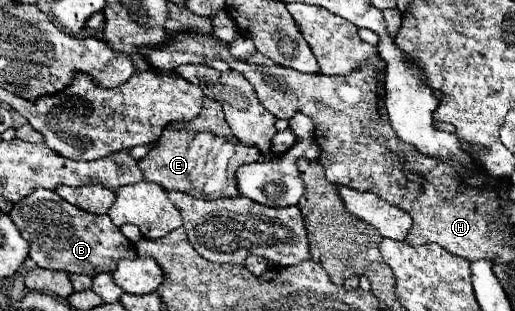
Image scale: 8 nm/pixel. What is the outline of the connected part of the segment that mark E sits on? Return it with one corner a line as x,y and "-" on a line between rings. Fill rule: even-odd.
205,97
201,113
193,121
171,123
171,127
163,129
161,137
153,143
151,151
145,155
145,159
139,161
139,169
143,171
143,177
147,181
161,185
165,191
181,191
197,199
219,199
239,195
235,183
235,169
243,163
253,163
257,159
261,159
259,149
237,143
237,139
229,131
221,103
-
205,175
209,179
225,179
225,181
207,181

